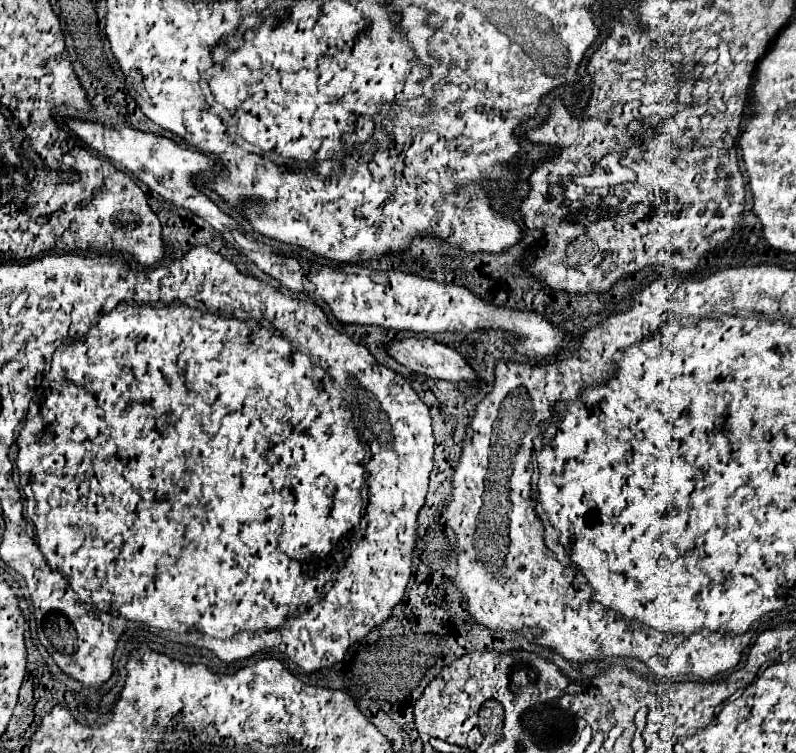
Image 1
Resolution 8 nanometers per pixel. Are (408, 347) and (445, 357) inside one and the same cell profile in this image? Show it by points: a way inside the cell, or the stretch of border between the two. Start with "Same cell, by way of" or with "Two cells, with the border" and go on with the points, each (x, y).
Same cell, by way of (426, 354)

